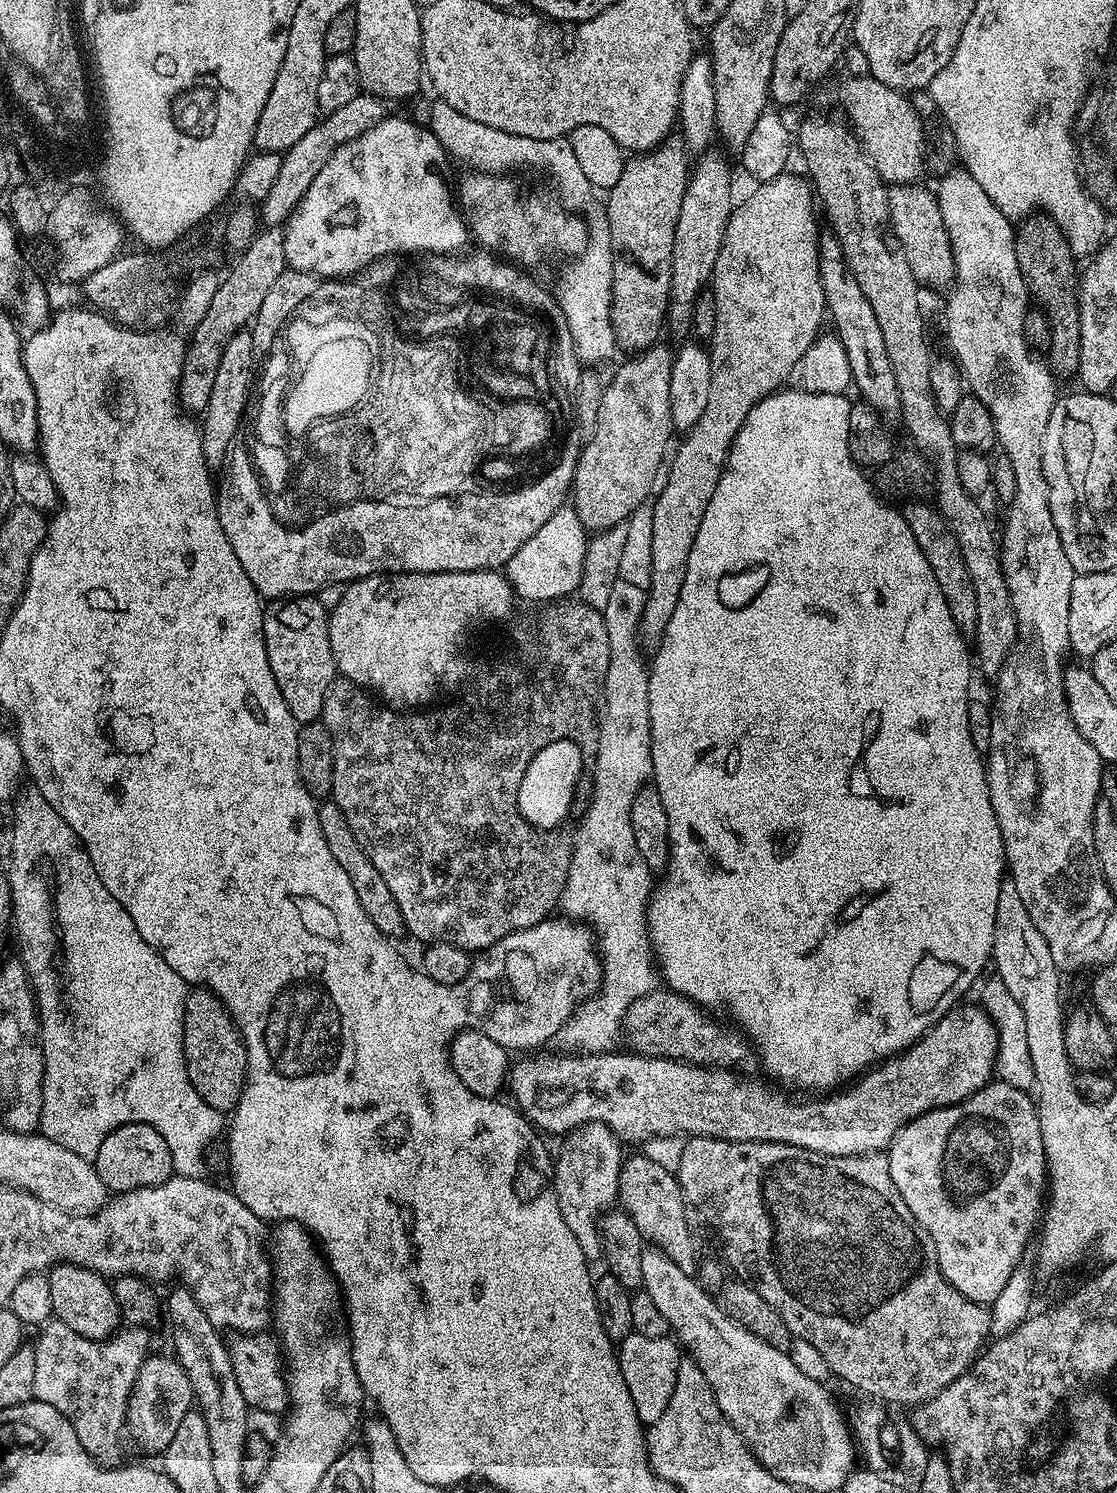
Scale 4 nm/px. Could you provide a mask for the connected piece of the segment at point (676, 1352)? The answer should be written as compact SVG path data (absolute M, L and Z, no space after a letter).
M633 1332L625 1340L619 1341L618 1359L622 1378L626 1382L626 1390L630 1390L630 1398L634 1398L634 1410L638 1410L641 1424L651 1426L666 1414L666 1406L670 1406L670 1394L674 1394L674 1386L678 1378L678 1366L682 1359L681 1349L675 1339L646 1338Z

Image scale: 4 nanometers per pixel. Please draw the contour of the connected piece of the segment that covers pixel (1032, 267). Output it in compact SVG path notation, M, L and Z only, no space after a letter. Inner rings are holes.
M1033 214L1023 217L1015 229L1015 234L1018 270L1022 270L1022 278L1025 286L1028 287L1029 297L1035 303L1036 300L1040 303L1037 304L1039 311L1044 312L1050 322L1050 342L1046 349L1046 363L1052 369L1052 375L1057 378L1063 378L1063 376L1075 377L1080 370L1080 335L1082 334L1078 268L1076 272L1077 257L1073 256L1068 240L1062 234L1062 230L1049 216Z

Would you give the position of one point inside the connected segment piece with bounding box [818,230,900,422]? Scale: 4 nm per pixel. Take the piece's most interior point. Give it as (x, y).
(856, 325)

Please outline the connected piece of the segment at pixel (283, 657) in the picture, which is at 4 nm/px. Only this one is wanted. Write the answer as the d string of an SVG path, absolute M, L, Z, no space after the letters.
M315 595L285 598L264 608L266 658L270 662L274 682L278 682L278 690L282 690L282 698L286 702L290 714L295 718L297 725L310 724L320 720L326 690L330 690L333 680L337 679L338 676L336 659L330 650L329 615L329 609L321 606Z

